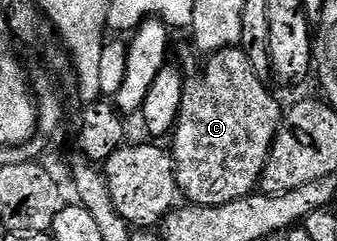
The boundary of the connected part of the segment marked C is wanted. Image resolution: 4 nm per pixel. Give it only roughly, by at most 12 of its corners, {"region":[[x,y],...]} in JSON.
{"region":[[241,47],[213,53],[172,133],[194,206],[259,187],[284,108]]}

